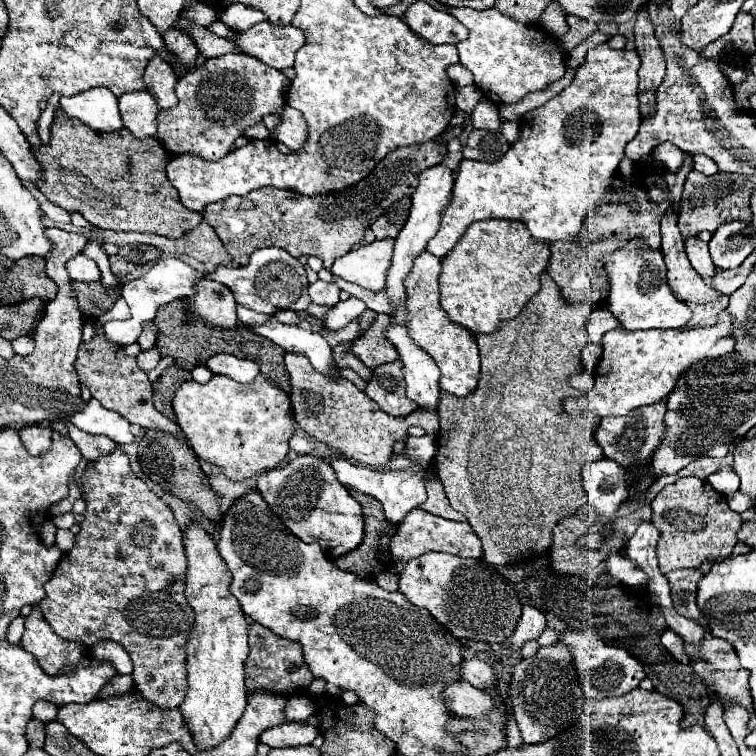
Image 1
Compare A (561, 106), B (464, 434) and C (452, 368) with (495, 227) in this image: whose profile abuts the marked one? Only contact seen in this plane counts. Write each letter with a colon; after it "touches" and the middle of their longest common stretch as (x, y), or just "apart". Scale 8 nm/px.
A: touches (500, 218)
B: touches (519, 312)
C: touches (444, 309)

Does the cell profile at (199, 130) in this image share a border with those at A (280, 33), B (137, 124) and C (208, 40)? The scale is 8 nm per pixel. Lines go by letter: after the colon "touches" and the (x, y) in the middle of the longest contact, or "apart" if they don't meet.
A: touches (261, 61)
B: touches (156, 122)
C: touches (223, 55)

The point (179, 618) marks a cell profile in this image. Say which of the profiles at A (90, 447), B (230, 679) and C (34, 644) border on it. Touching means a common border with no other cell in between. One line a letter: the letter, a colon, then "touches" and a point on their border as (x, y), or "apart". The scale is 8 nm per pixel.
A: touches (101, 456)
B: touches (193, 618)
C: touches (56, 633)

